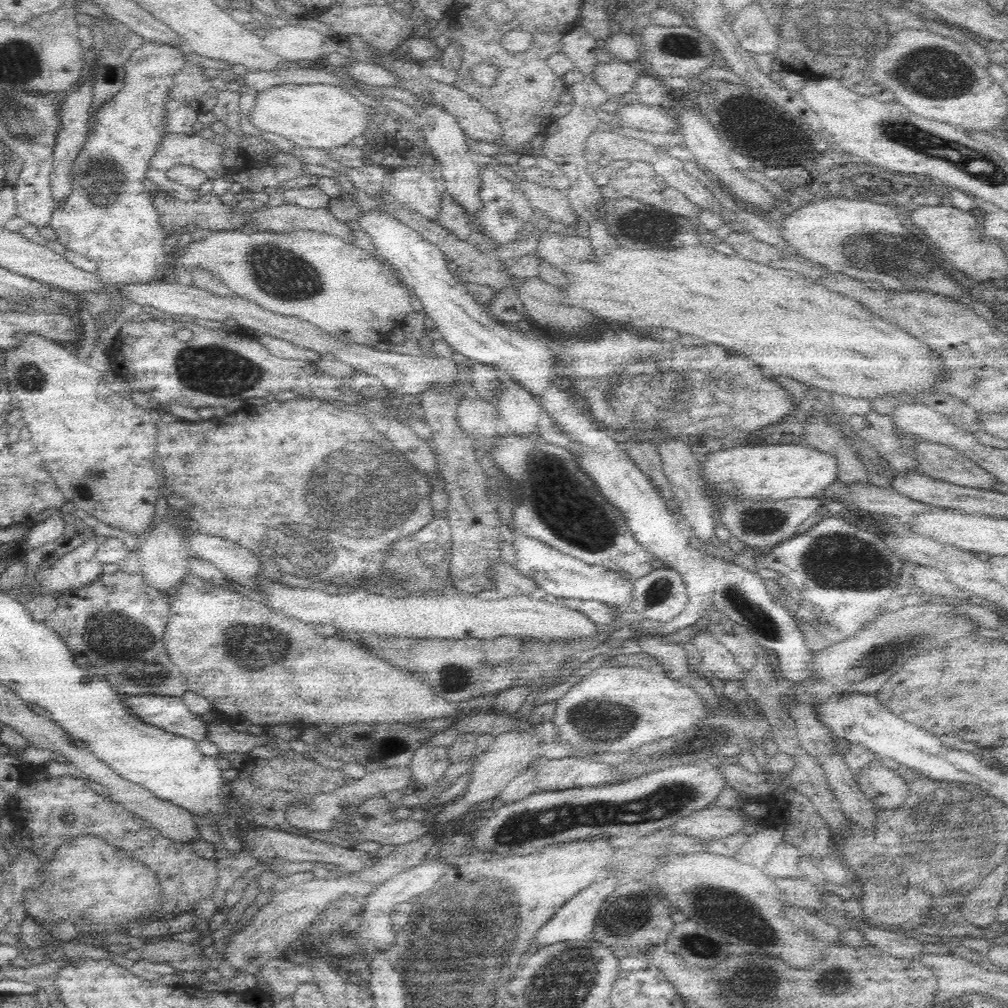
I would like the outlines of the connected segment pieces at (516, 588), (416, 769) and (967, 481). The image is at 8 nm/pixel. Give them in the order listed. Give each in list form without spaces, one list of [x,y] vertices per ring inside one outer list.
[[[499,556],[490,562],[488,571],[494,589],[502,597],[516,594],[528,595],[536,586],[535,582],[532,582],[533,579],[520,574],[516,565],[500,559]]]
[[[422,743],[411,761],[411,778],[426,789],[438,787],[449,763],[445,747],[426,747]]]
[[[923,441],[911,449],[917,468],[934,479],[982,490],[998,481],[987,470],[948,446]]]

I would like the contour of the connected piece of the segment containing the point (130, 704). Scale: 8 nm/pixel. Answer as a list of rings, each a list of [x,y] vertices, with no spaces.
[[[146,694],[121,696],[120,701],[144,725],[196,742],[206,739],[204,720],[188,710],[181,697]]]

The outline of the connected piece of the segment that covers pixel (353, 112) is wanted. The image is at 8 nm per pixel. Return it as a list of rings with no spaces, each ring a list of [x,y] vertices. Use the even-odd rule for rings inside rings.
[[[276,84],[256,93],[255,102],[249,110],[249,120],[259,132],[280,134],[286,140],[294,142],[300,148],[320,148],[330,150],[342,144],[348,144],[352,138],[362,135],[368,114],[374,106],[366,106],[350,96],[344,88],[332,84],[302,84],[308,86],[308,92],[318,94],[300,94],[300,86]]]

